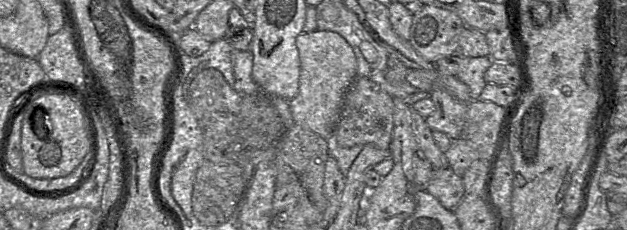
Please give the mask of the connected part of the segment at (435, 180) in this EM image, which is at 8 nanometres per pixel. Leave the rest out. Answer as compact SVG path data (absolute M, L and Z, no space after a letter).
M450 168L432 170L427 192L450 211L454 211L465 196L461 176L455 174Z

